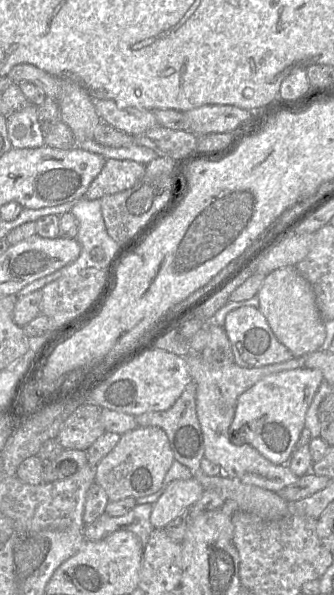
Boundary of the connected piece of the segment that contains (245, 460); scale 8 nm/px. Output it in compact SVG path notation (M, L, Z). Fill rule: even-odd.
M305 355L257 368L243 368L235 363L228 366L212 366L201 356L185 356L192 381L196 384L196 413L203 433L204 457L218 464L222 474L245 484L278 492L299 478L288 465L276 465L247 443L235 443L230 439L229 427L233 421L238 397L263 377L284 370L305 367Z

